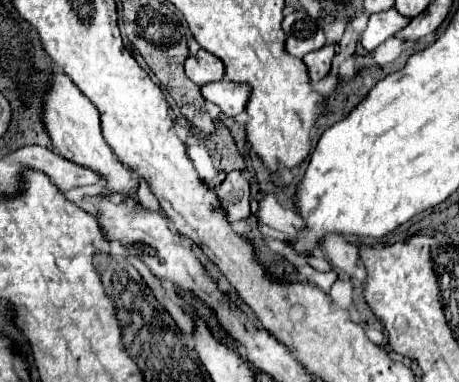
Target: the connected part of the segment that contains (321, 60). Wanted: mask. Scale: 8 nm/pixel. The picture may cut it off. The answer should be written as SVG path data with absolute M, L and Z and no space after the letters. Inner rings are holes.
M325 45L325 47L321 47L321 49L313 51L313 53L307 53L303 57L303 63L307 65L307 73L309 73L309 79L311 79L313 85L317 81L321 81L329 73L333 55L335 55L335 47L333 45Z

